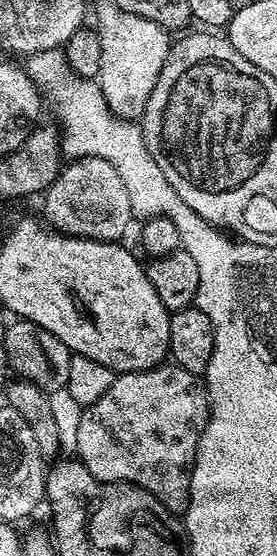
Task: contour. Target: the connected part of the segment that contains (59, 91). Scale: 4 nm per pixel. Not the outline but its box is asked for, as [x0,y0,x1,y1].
[27,48,221,250]

